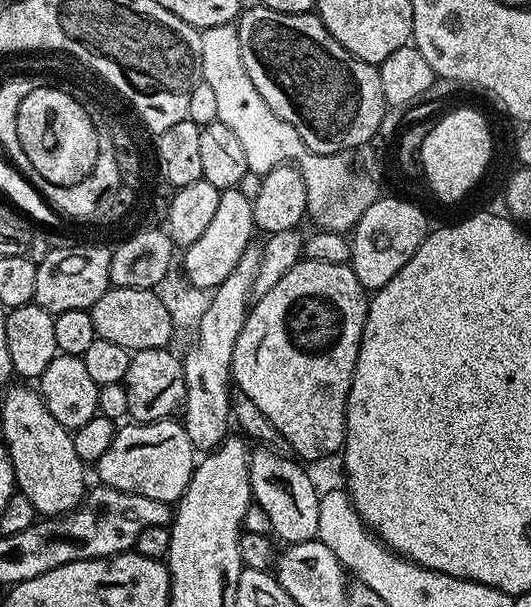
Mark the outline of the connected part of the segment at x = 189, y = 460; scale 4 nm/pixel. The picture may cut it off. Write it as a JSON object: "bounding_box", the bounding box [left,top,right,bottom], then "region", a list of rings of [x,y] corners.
{"bounding_box":[96,420,196,503],"region":[[[181,420],[126,423],[115,432],[112,447],[108,447],[108,451],[104,451],[96,462],[97,480],[125,493],[148,495],[148,499],[176,503],[192,479],[195,464],[196,450]]]}

